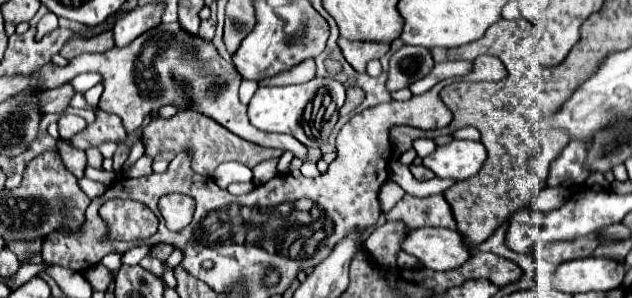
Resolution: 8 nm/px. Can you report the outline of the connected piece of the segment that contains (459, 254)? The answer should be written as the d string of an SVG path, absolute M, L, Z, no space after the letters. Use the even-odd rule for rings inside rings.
M419 227L409 229L401 249L419 259L421 265L433 271L449 271L461 267L471 257L461 235L453 229Z

